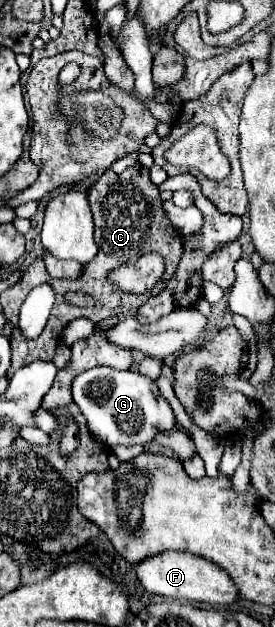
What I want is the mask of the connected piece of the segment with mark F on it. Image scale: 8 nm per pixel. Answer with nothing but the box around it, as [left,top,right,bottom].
[136,552,240,606]

